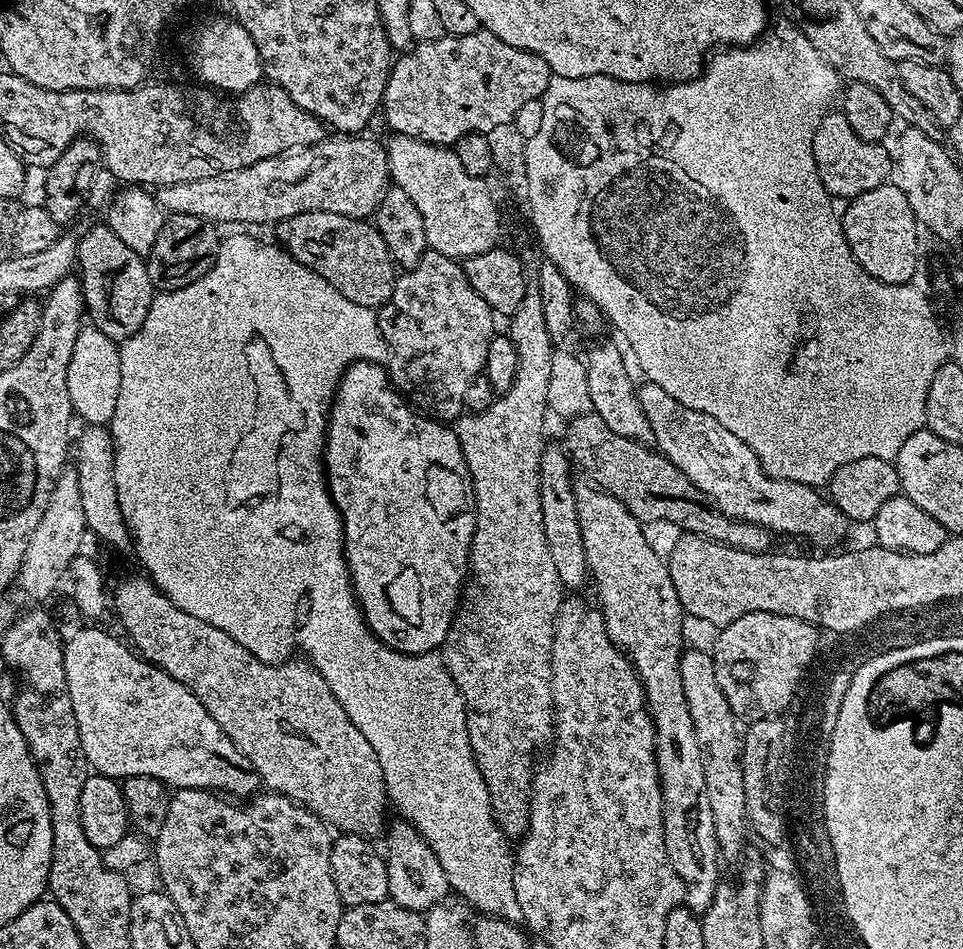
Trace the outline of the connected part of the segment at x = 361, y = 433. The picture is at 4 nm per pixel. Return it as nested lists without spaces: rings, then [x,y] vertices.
[[[359,360],[340,377],[332,407],[328,413],[328,435],[324,437],[324,471],[328,478],[328,492],[340,511],[340,522],[344,527],[344,557],[352,579],[352,589],[360,604],[360,613],[372,631],[386,646],[413,656],[423,652],[436,652],[444,643],[460,602],[466,577],[470,572],[468,556],[472,552],[472,539],[476,525],[476,505],[472,498],[472,479],[468,477],[466,458],[455,431],[447,423],[433,420],[415,410],[392,386],[384,364]]]

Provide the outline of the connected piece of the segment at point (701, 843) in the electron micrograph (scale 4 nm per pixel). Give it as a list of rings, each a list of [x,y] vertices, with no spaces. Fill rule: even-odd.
[[[580,482],[576,484],[576,505],[578,506],[578,522],[580,523],[580,533],[582,534],[582,546],[586,546],[588,575],[592,580],[596,579],[596,596],[600,599],[600,601],[598,601],[598,607],[600,613],[604,616],[604,625],[608,631],[608,636],[614,641],[617,648],[631,660],[632,666],[636,670],[636,677],[639,678],[640,685],[644,687],[644,702],[648,710],[648,716],[652,720],[652,728],[656,732],[656,765],[658,766],[660,789],[662,790],[662,798],[664,799],[663,845],[666,846],[667,860],[670,862],[671,868],[678,874],[679,878],[682,879],[684,888],[683,905],[696,915],[701,916],[712,903],[721,876],[718,872],[720,857],[716,832],[714,830],[714,813],[710,811],[710,797],[706,794],[706,774],[702,770],[702,754],[698,750],[698,734],[694,734],[694,722],[690,722],[690,706],[686,706],[686,694],[682,690],[682,676],[680,674],[680,653],[682,651],[682,645],[680,645],[680,631],[684,628],[686,613],[678,602],[678,594],[674,590],[674,582],[670,582],[670,574],[668,573],[665,557],[663,555],[659,556],[659,554],[652,549],[652,544],[648,541],[647,534],[644,533],[646,528],[642,521],[638,518],[634,518],[634,514],[630,514],[630,510],[626,510],[626,506],[622,502],[618,502],[618,498],[606,494],[591,483],[583,483],[584,484]]]

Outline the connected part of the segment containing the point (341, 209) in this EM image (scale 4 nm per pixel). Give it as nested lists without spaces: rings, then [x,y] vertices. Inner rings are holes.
[[[332,134],[322,142],[305,148],[295,148],[274,158],[262,158],[254,166],[242,170],[226,170],[210,178],[194,178],[194,182],[174,182],[155,189],[154,195],[160,207],[168,214],[194,214],[194,218],[221,222],[237,220],[237,225],[269,224],[275,226],[294,214],[329,212],[346,214],[359,220],[371,217],[390,186],[388,154],[383,143],[371,140],[368,134]]]

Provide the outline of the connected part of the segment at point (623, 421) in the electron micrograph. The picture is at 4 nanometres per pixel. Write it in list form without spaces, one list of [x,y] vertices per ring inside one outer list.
[[[596,344],[588,352],[584,368],[594,415],[602,418],[602,422],[606,422],[614,434],[622,434],[622,438],[636,440],[639,444],[651,445],[650,422],[636,397],[637,385],[632,384],[632,376],[624,365],[623,354],[612,344]]]

